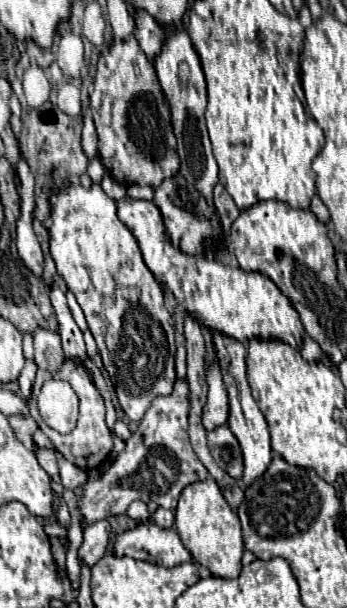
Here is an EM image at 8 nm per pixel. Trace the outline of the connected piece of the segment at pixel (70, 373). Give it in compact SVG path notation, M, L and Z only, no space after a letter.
M72 359L64 361L62 369L60 369L58 373L54 373L52 377L54 377L54 379L68 381L68 383L72 385L72 389L76 391L76 395L78 395L78 399L80 399L80 417L78 417L78 425L76 425L70 433L60 435L58 431L50 429L50 427L42 421L42 417L40 417L40 413L38 413L38 407L36 407L36 399L38 399L38 393L40 393L40 389L42 389L42 383L48 381L48 371L42 371L42 369L38 369L36 381L34 381L34 387L32 387L30 417L38 423L38 427L44 431L44 435L50 439L50 443L54 445L54 449L56 449L58 453L62 453L70 463L74 463L74 465L80 467L80 469L98 469L98 467L106 461L106 457L108 457L108 453L112 451L112 445L114 445L114 443L112 443L110 429L106 427L106 421L104 421L106 409L104 409L102 397L100 397L98 389L94 387L94 383L92 383L90 375L88 375L88 371L86 371L80 363L76 363L76 361L72 361Z

